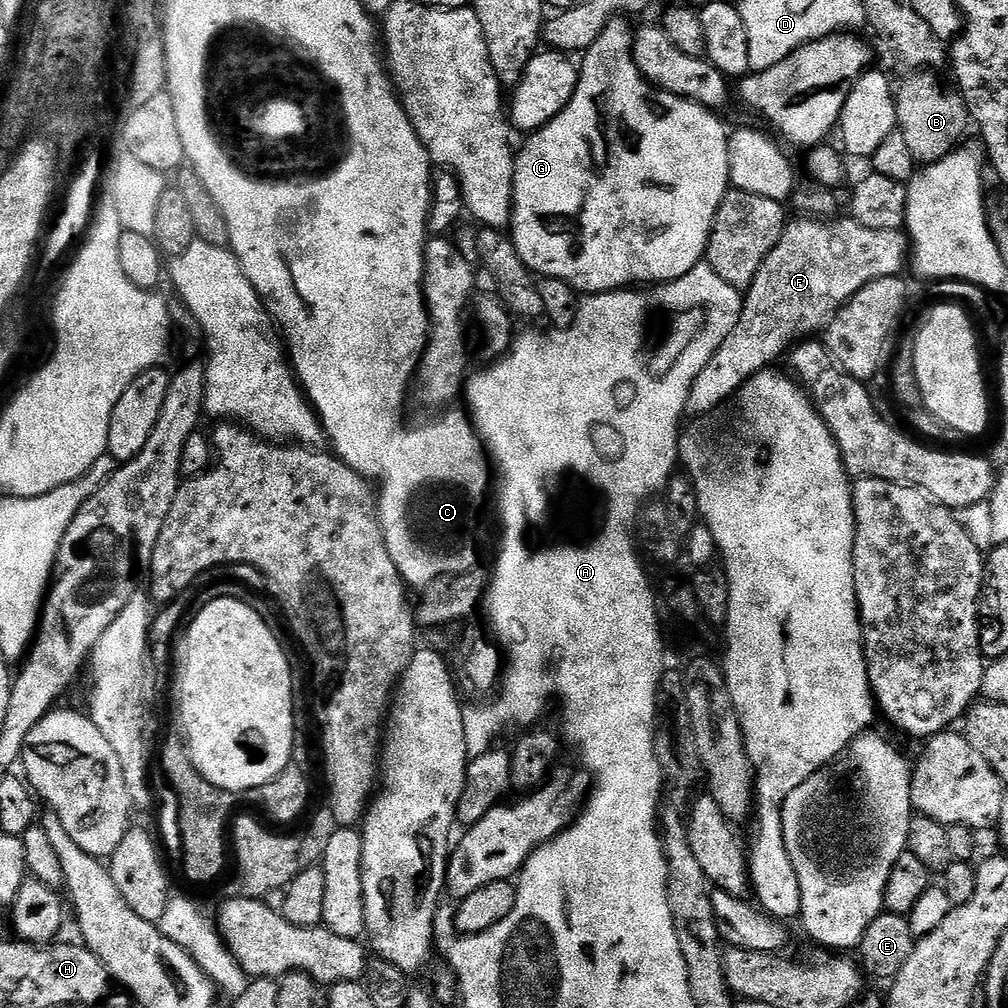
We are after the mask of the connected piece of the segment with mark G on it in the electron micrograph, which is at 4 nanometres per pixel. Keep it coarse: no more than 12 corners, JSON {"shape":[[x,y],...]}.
{"shape":[[623,15],[515,153],[510,235],[580,294],[705,259],[729,129]]}

